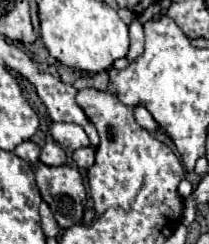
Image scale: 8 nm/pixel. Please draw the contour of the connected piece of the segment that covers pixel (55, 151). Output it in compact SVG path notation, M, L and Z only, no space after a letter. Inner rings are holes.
M46 142L40 152L40 162L46 166L62 166L66 162L66 152L56 142Z

